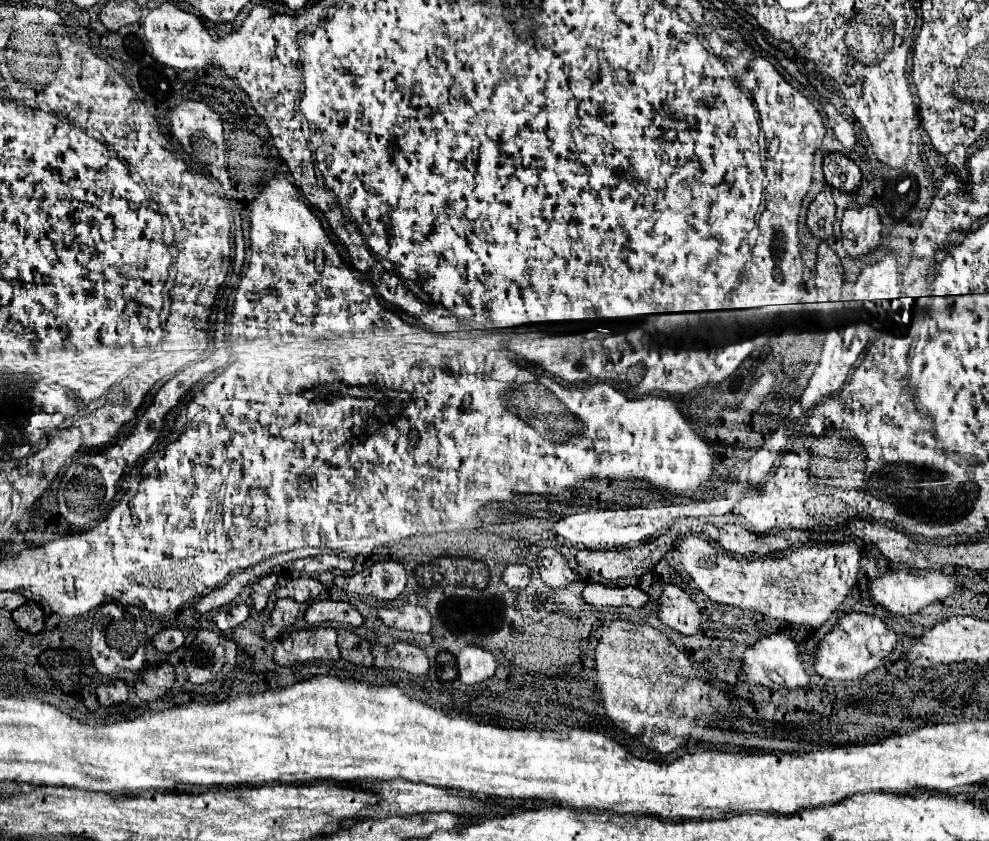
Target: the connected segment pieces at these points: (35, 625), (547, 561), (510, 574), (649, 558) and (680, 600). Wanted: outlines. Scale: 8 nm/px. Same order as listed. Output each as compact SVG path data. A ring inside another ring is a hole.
M28 600L24 606L20 606L18 610L12 612L12 618L22 630L26 630L30 634L44 630L44 610L36 602Z
M544 548L538 556L538 572L544 584L550 588L564 588L576 582L584 582L584 578L566 562L566 558L554 550L554 548Z
M516 564L516 568L504 570L504 582L508 588L526 588L532 578L532 568L526 564Z
M660 536L654 542L642 544L638 548L622 550L580 550L576 554L578 564L590 572L600 572L607 581L619 578L640 578L672 548L674 540L670 536Z
M666 586L660 598L660 620L680 634L696 634L702 624L702 610L680 586Z

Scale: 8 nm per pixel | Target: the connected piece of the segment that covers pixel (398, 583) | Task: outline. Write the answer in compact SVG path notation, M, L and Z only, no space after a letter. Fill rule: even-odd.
M378 562L368 570L368 578L362 586L362 594L370 594L378 600L394 600L406 588L406 570L400 562Z

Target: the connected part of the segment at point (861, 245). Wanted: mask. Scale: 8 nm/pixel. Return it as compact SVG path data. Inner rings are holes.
M866 202L864 206L850 204L844 210L844 216L842 216L842 244L844 244L844 248L850 256L866 254L880 244L880 216L878 216L878 210L874 208L872 202Z

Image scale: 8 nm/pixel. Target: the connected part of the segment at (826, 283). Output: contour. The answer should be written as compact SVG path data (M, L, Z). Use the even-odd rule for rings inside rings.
M822 240L818 246L816 258L816 288L818 300L838 300L838 292L842 286L842 262L836 252Z

